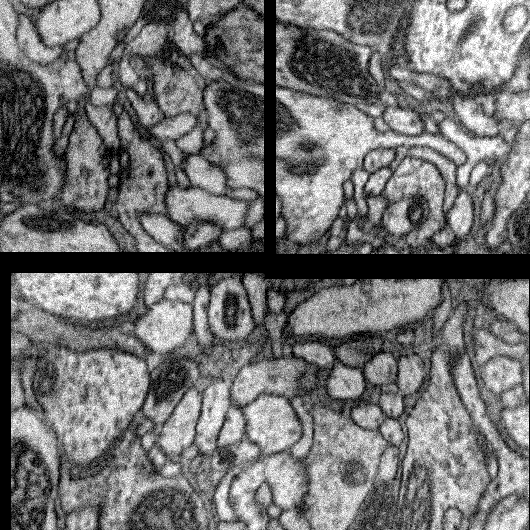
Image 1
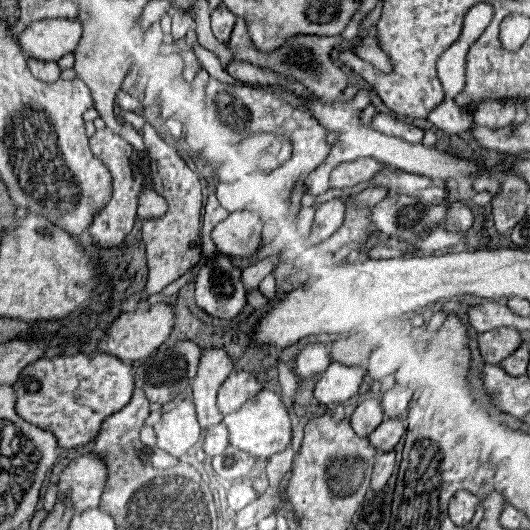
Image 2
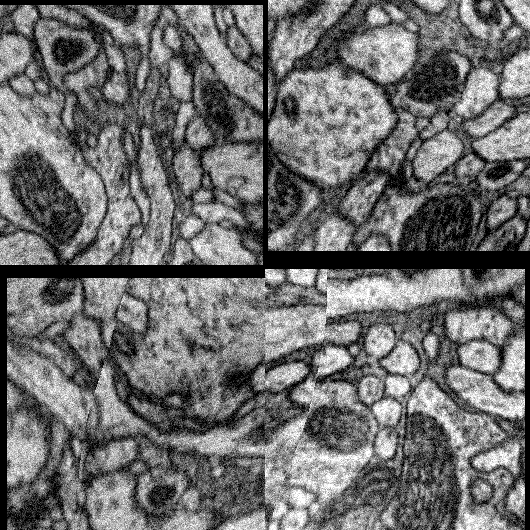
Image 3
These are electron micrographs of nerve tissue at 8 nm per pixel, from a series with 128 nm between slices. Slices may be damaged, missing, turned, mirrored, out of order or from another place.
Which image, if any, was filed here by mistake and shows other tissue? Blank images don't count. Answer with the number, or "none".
none

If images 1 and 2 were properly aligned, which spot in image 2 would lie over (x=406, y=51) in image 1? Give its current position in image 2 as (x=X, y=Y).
(x=389, y=49)

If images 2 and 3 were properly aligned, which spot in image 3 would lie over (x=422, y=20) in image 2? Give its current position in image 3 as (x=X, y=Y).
(x=156, y=286)

